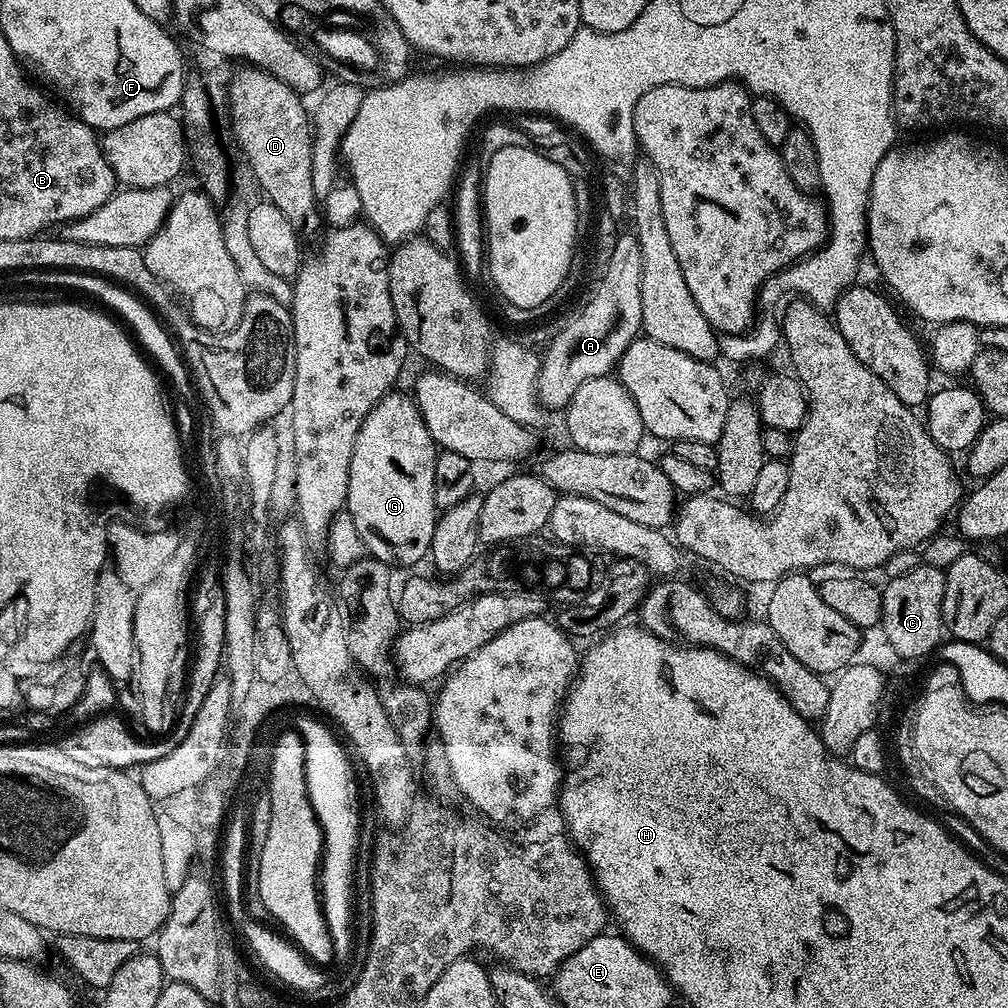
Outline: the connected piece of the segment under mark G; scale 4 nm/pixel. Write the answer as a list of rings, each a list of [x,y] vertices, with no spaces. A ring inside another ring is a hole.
[[[393,390],[381,398],[374,410],[364,419],[354,442],[354,454],[350,458],[350,486],[346,510],[362,534],[367,555],[381,560],[389,566],[408,564],[414,566],[429,555],[431,539],[434,536],[438,509],[434,502],[434,462],[438,445],[432,440],[426,422],[416,408],[411,395],[403,396],[400,390]]]

